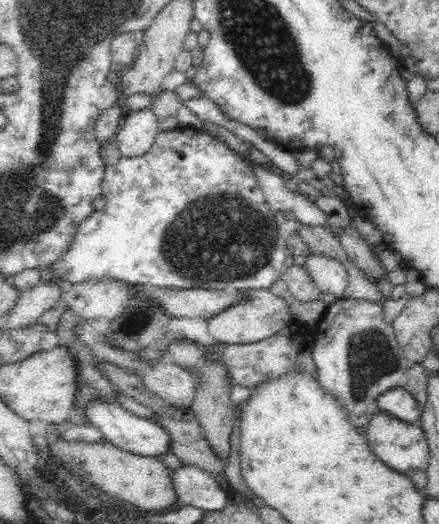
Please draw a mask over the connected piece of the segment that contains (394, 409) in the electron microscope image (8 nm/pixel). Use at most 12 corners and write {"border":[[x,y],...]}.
{"border":[[401,386],[377,399],[377,409],[406,423],[423,407]]}

